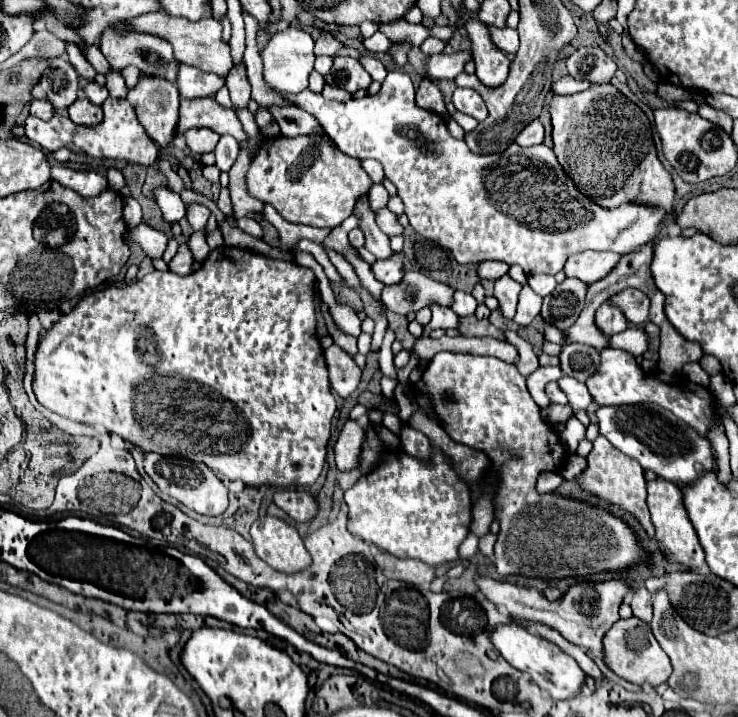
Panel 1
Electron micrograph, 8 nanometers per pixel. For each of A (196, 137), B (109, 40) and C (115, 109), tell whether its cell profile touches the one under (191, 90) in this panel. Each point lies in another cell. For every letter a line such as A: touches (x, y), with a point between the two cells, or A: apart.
A: apart
B: touches (177, 74)
C: apart

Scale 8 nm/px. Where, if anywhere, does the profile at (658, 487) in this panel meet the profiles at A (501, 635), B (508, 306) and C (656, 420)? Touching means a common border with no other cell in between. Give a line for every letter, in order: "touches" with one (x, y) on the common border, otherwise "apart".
A: apart
B: apart
C: touches (670, 481)

